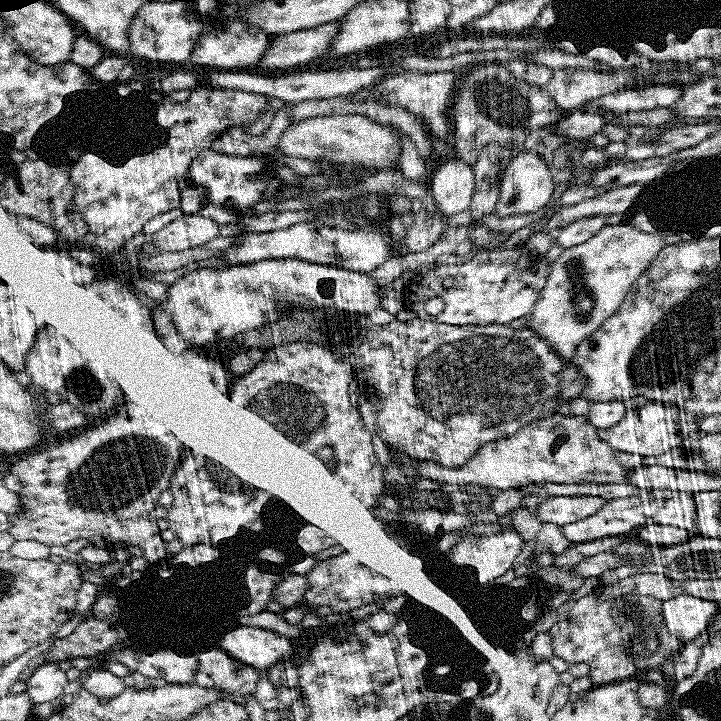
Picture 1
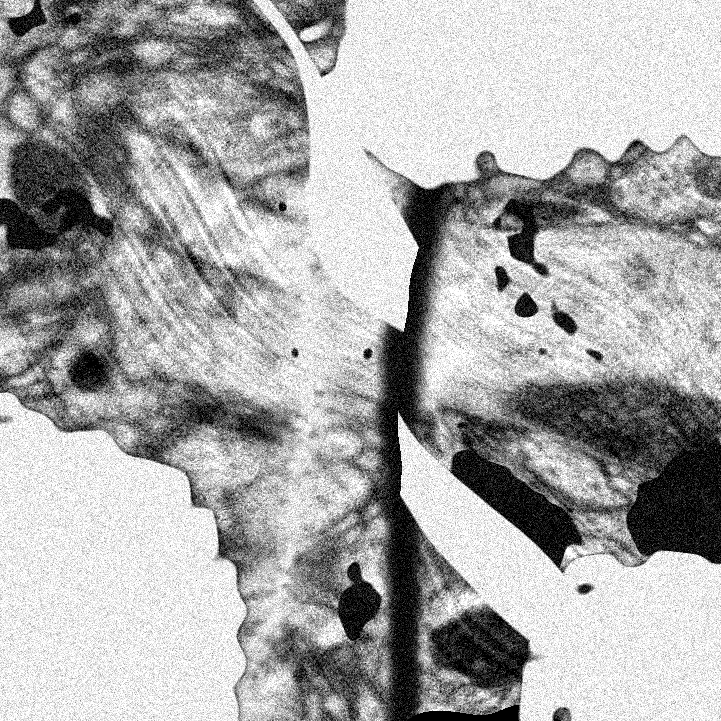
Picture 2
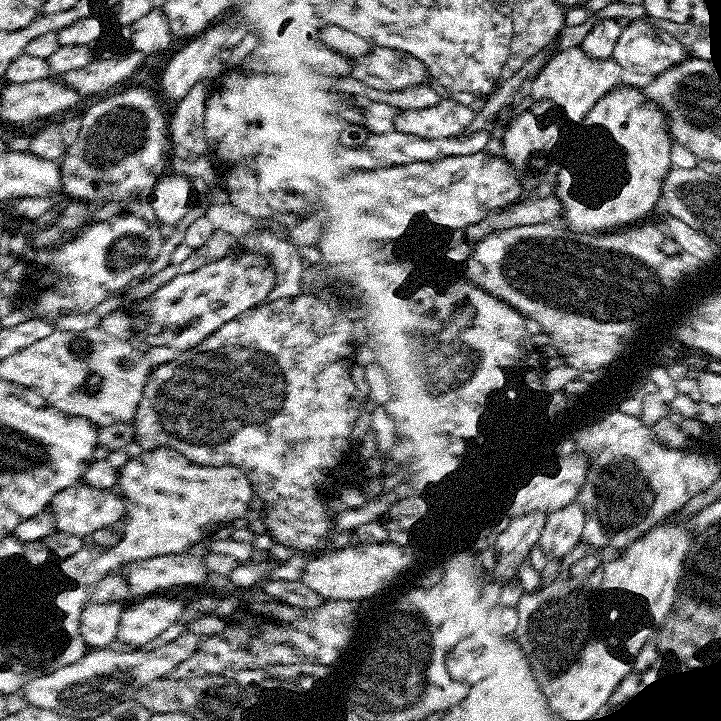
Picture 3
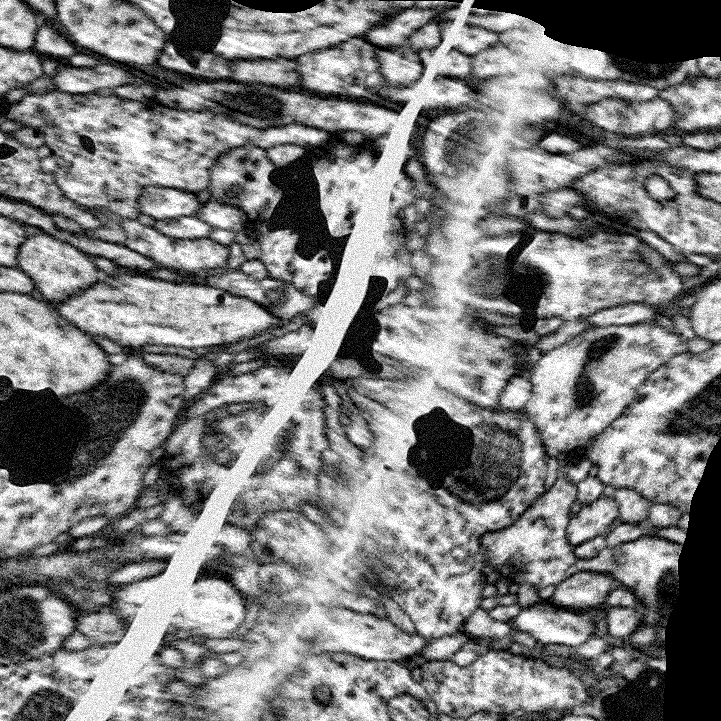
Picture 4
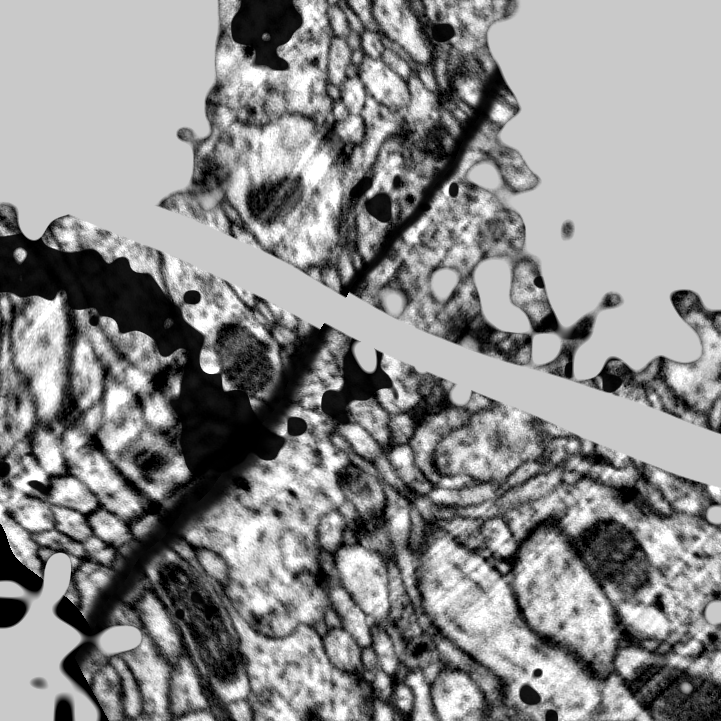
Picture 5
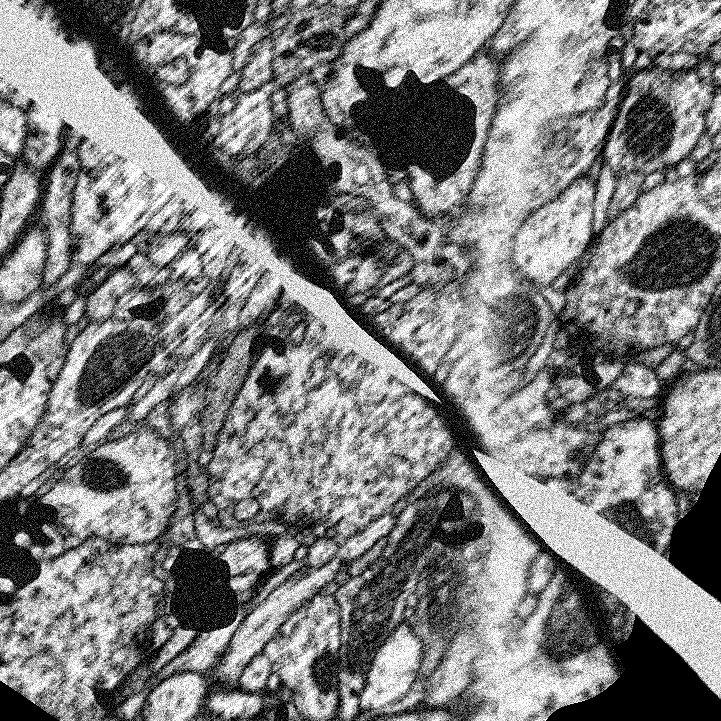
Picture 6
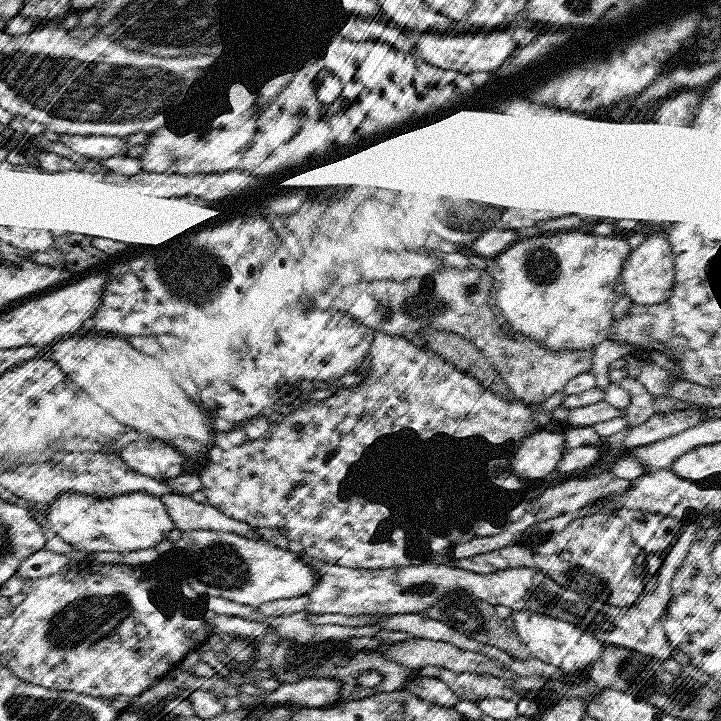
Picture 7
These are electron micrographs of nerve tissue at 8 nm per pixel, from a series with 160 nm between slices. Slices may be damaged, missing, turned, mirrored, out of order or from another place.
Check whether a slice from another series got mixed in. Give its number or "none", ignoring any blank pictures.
2

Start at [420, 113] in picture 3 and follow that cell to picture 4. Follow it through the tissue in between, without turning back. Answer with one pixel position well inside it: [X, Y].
[184, 257]

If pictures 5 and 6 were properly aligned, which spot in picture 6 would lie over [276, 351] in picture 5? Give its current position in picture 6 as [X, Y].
[134, 374]

